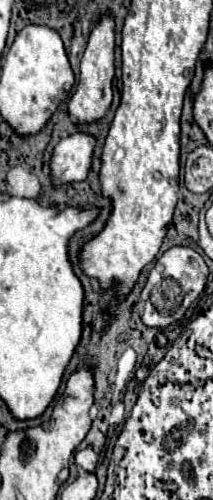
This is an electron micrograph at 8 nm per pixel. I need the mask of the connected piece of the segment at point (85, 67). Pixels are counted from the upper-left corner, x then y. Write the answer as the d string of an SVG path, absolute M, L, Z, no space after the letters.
M103 16L99 20L99 24L93 28L89 44L85 48L85 54L81 58L81 76L79 76L79 84L69 100L69 114L77 116L79 124L91 124L101 120L111 102L113 102L113 74L115 74L115 66L113 66L113 48L115 48L115 32L113 32L113 18L111 16Z

